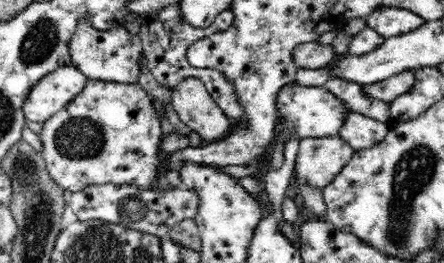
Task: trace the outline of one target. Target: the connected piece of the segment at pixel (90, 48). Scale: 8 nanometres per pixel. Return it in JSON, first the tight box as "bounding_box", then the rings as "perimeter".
{"bounding_box":[69,21,143,84],"perimeter":[[[80,21],[74,35],[71,35],[69,52],[71,65],[89,79],[134,84],[137,83],[141,74],[143,49],[139,34],[134,35],[126,31],[120,24],[102,31],[92,27],[88,21]]]}

